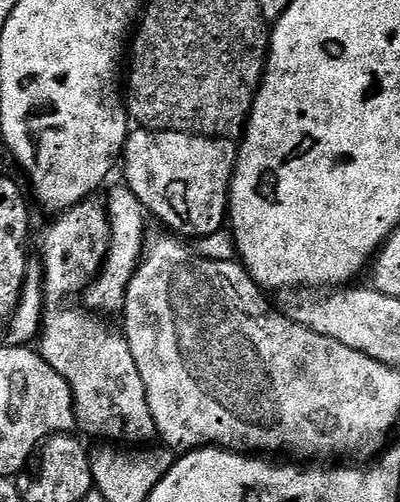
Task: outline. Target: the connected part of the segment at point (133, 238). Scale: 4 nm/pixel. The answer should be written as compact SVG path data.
M119 186L112 189L110 197L105 197L104 203L106 212L110 215L110 249L101 272L90 281L90 286L84 293L85 307L95 314L121 313L125 309L126 291L136 274L139 262L142 261L144 245L148 239L148 213L130 188Z

